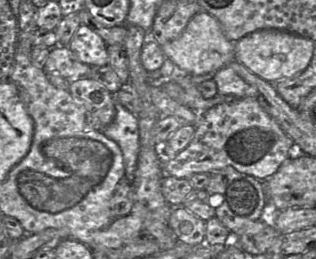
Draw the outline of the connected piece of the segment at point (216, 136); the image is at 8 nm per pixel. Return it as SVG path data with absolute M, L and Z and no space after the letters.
M236 98L198 113L189 145L175 158L164 161L167 175L189 179L196 173L211 174L231 166L240 173L265 181L297 149L294 141L262 108L257 98Z

